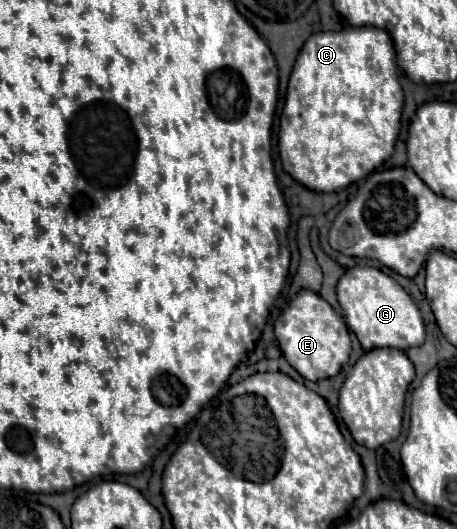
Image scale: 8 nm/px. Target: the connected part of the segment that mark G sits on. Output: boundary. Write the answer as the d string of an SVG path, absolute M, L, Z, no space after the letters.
M355 266L347 270L337 284L337 300L341 304L347 326L359 338L363 350L373 348L397 348L409 350L423 346L425 324L413 298L379 268Z

